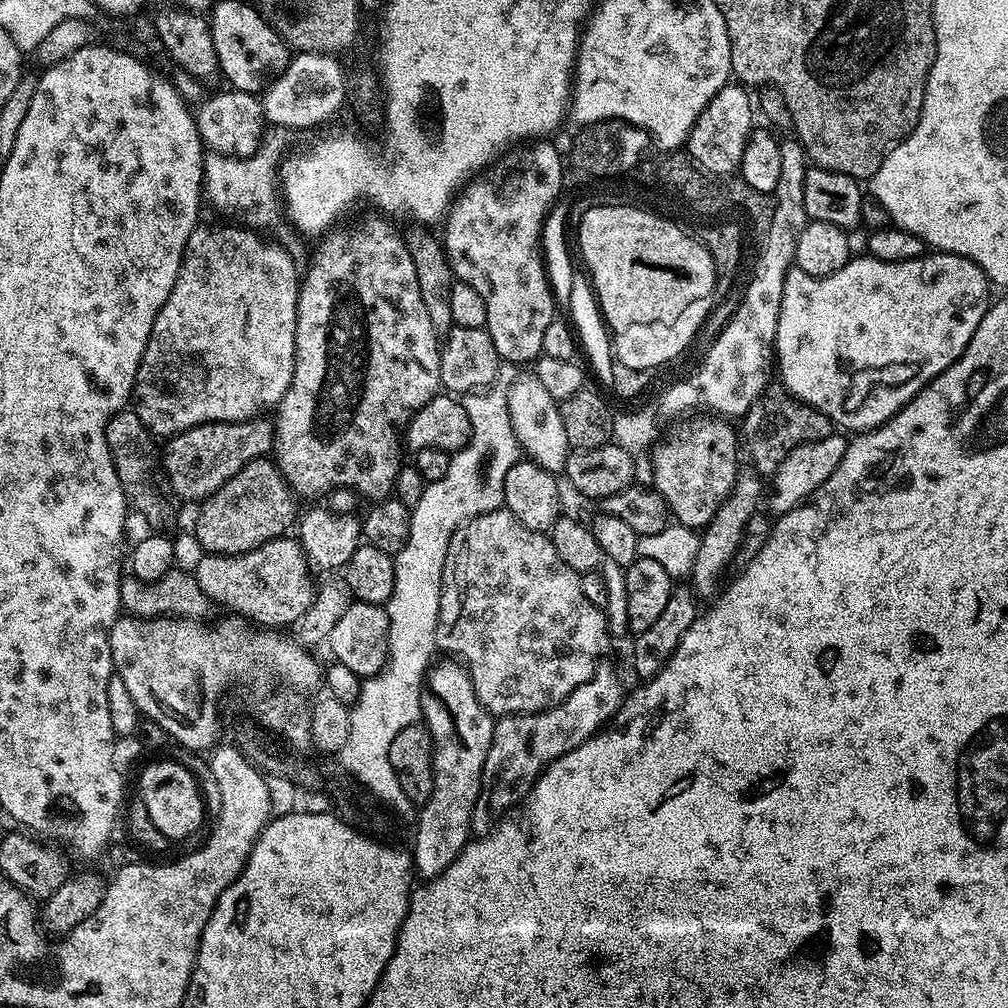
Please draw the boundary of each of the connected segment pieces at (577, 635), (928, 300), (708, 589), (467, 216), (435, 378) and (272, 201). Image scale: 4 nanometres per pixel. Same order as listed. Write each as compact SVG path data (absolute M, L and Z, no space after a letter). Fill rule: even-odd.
M503 506L495 508L492 512L482 512L478 516L473 516L471 520L463 521L455 534L450 538L450 546L446 550L446 562L444 563L444 581L440 584L440 609L438 610L438 626L436 627L436 647L441 653L449 652L452 655L449 657L459 658L462 661L463 667L468 670L468 677L472 680L474 694L478 698L478 702L482 702L482 706L492 713L493 717L499 718L530 712L543 712L545 708L550 708L553 704L561 704L571 692L578 690L578 686L590 682L593 676L596 675L596 668L605 659L604 651L608 648L608 620L604 617L605 613L598 606L594 606L594 602L590 602L590 598L586 598L586 594L582 594L580 578L581 573L570 570L570 566L566 566L566 562L562 562L562 558L558 558L558 550L554 550L554 542L551 535L535 532L526 526L522 526L522 522L518 522L518 518L514 518L514 514Z
M933 251L925 254L919 260L906 262L882 262L876 260L876 272L843 272L838 270L829 276L808 276L801 268L793 267L786 274L786 282L782 290L782 306L776 331L776 347L774 349L774 364L778 369L778 380L789 396L808 404L814 410L826 414L832 419L833 425L853 428L853 433L859 434L880 427L905 404L923 390L938 374L946 371L966 350L970 338L974 338L974 330L978 330L978 322L988 313L990 281L983 270L970 258L950 254L949 252Z
M752 470L745 471L741 471L737 475L732 487L732 493L724 500L720 509L714 514L711 523L708 524L706 531L701 535L700 545L698 546L698 558L694 558L694 566L690 573L691 587L701 601L708 599L708 601L711 601L717 595L718 589L721 587L720 575L727 570L728 563L732 559L734 561L737 559L750 518L761 507L760 495L763 492L765 495L765 481L756 472Z
M552 142L529 143L523 149L524 156L520 150L513 151L512 164L501 163L487 173L488 180L476 178L466 184L442 224L443 248L447 252L453 277L459 283L478 290L482 302L486 302L487 330L494 342L494 350L498 350L501 361L508 363L509 360L512 364L531 365L541 355L546 326L550 326L557 315L558 304L542 255L542 237L544 222L555 205L552 203L559 198L560 187L566 184L566 164L562 154L560 158L559 150L548 143Z
M376 222L365 228L358 228L349 236L325 237L324 246L317 252L312 265L302 276L298 310L296 311L296 365L290 386L280 399L278 411L274 416L276 442L274 445L274 463L293 491L301 497L323 497L332 488L352 488L361 497L375 502L393 495L396 487L396 476L401 470L400 448L402 452L402 426L407 425L412 415L426 402L430 402L438 394L440 382L440 349L438 333L431 325L426 314L425 303L422 302L421 291L418 290L418 277L415 274L414 262L411 261L410 250L407 248L401 233L398 234L388 224Z
M268 130L263 133L259 148L252 156L228 155L222 152L205 151L204 154L204 190L203 199L208 200L224 216L233 216L233 221L247 226L252 230L264 230L260 228L276 228L280 224L280 216L276 213L277 206L280 206L278 197L278 169L280 161L285 155L284 148L285 133L280 130Z

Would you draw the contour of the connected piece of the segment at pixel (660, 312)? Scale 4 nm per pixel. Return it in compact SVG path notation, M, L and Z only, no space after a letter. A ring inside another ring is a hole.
M595 205L582 214L578 225L580 231L580 252L584 255L584 264L590 283L595 289L596 298L599 301L600 311L603 313L605 323L609 326L612 322L626 322L627 320L643 321L652 324L663 319L668 319L669 312L677 312L678 306L689 304L695 296L701 296L702 290L707 290L708 284L714 279L714 269L710 254L705 250L693 235L689 234L679 223L665 219L645 207L632 207L630 205Z

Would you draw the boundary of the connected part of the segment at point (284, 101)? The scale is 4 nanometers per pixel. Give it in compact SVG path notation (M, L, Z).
M296 52L283 72L263 89L263 119L280 130L312 128L324 124L346 104L345 69L335 56L317 52Z

